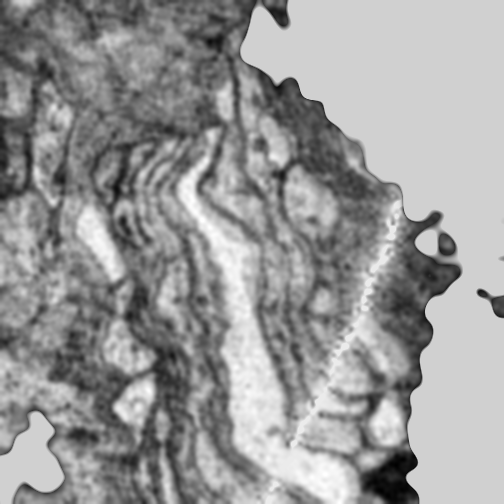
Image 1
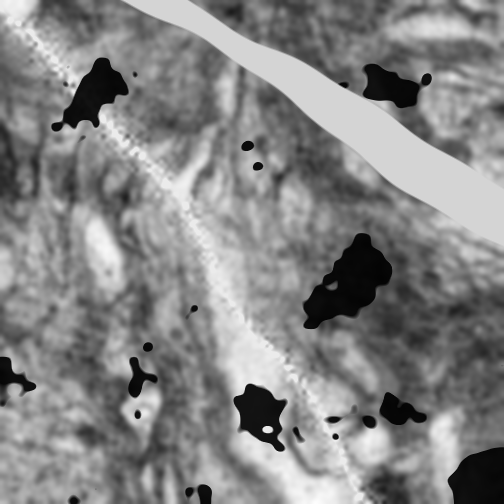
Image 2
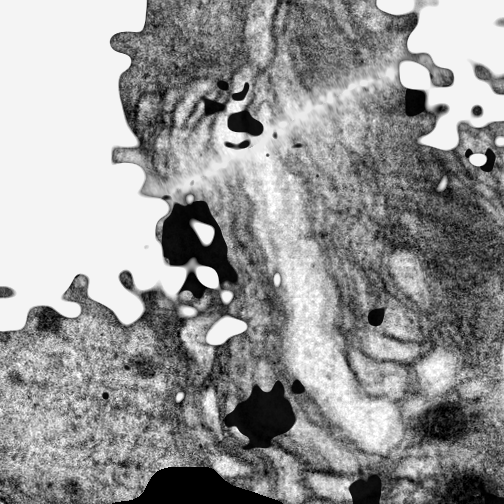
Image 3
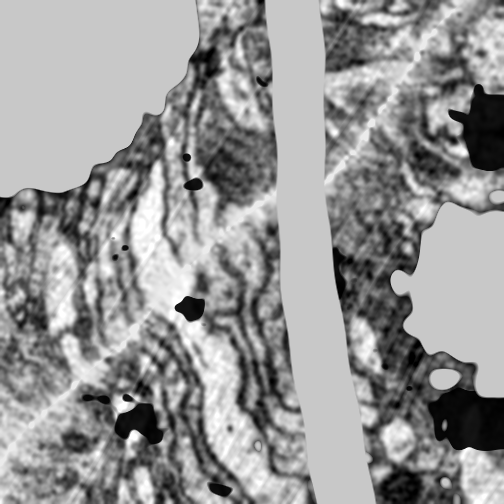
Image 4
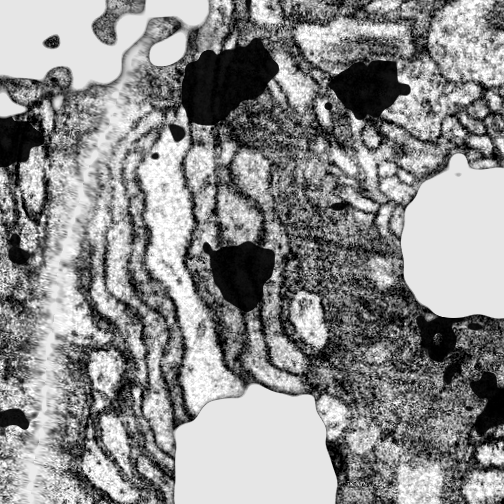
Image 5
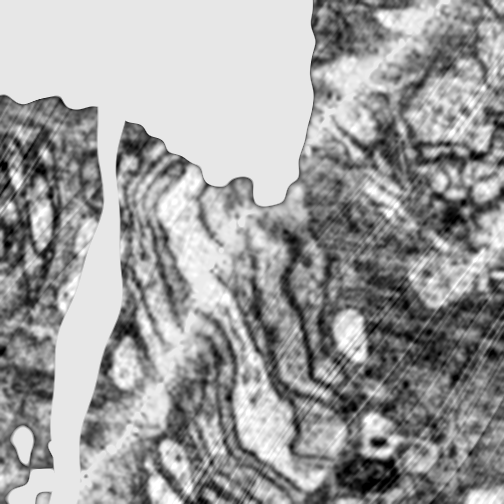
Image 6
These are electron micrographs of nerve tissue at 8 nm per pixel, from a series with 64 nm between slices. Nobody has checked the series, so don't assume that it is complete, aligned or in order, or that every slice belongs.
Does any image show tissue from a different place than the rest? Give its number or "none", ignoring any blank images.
none

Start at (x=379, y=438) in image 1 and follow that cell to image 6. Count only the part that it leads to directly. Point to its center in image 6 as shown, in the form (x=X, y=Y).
(x=381, y=436)

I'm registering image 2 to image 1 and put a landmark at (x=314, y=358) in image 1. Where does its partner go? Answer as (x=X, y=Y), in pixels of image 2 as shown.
(x=306, y=358)

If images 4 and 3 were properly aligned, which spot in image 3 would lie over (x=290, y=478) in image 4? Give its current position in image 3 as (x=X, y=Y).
(x=372, y=403)

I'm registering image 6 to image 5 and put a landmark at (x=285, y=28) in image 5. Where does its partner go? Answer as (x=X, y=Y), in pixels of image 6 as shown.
(x=325, y=62)

